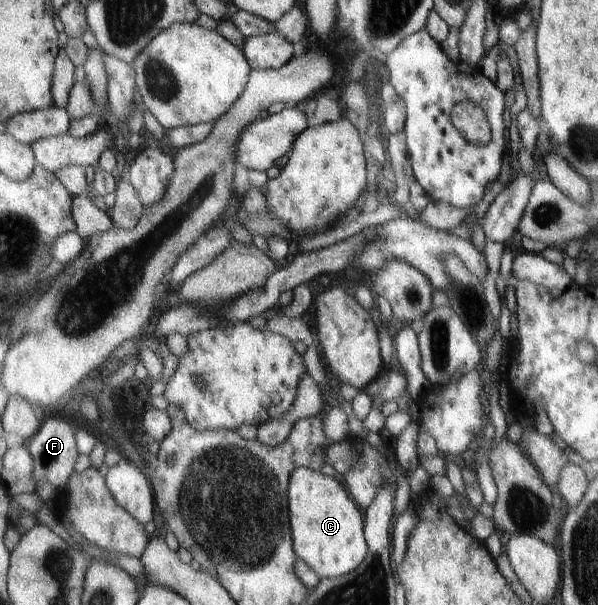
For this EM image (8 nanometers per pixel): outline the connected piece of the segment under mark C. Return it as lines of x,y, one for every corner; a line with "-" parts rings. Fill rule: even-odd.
298,467
290,477
291,535
294,552
318,575
320,580
341,578
355,571
365,561
368,540
365,531
365,511
349,491
332,476
313,468

